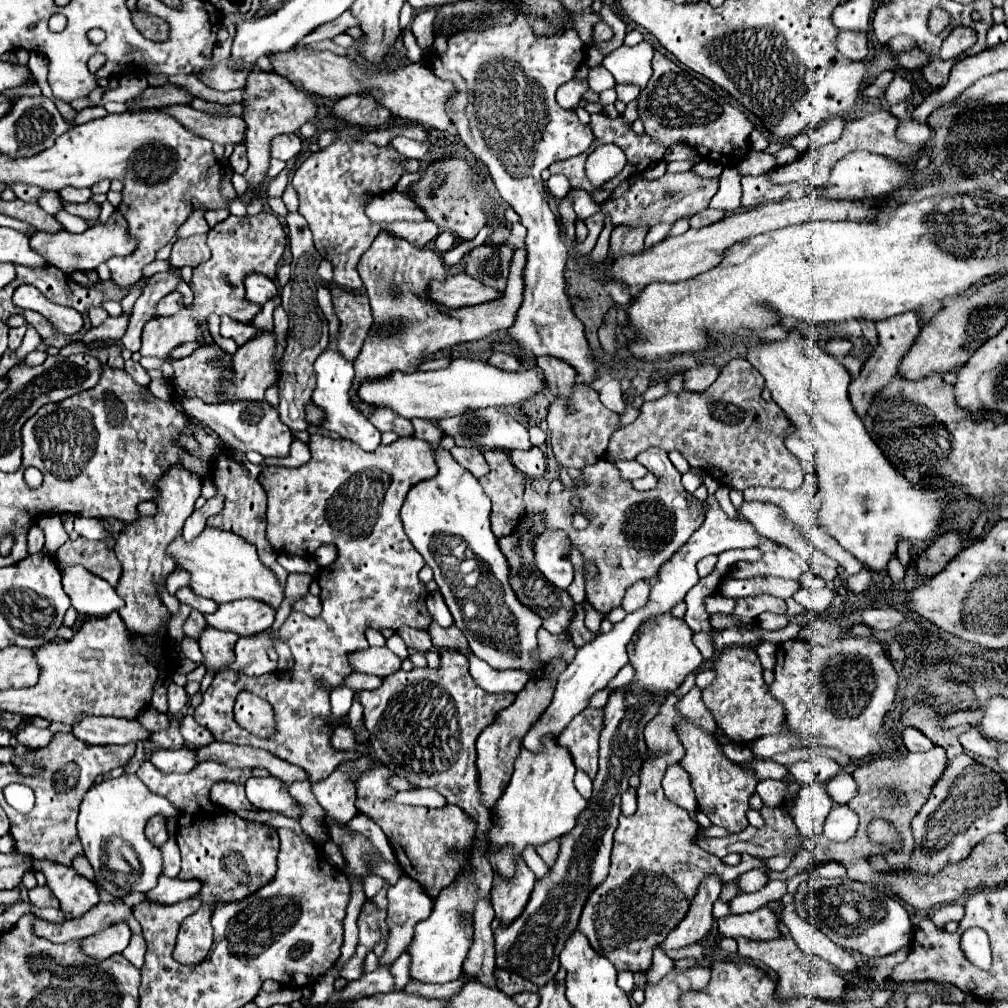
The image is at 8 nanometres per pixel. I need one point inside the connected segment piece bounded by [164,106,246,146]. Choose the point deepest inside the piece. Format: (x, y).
(229, 130)

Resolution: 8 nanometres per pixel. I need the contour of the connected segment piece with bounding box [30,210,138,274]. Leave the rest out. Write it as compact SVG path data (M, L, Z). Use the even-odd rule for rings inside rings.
M114 210L108 218L106 224L96 224L90 230L82 232L82 234L70 234L66 230L56 232L56 234L36 234L32 236L32 248L34 248L34 240L42 238L42 244L36 246L36 252L40 256L46 256L46 260L50 260L56 268L60 268L64 274L72 274L72 272L88 272L88 270L96 270L98 264L110 260L112 256L128 256L130 252L136 250L138 242L136 238L130 236L128 232L128 222L126 218L120 214L120 210Z

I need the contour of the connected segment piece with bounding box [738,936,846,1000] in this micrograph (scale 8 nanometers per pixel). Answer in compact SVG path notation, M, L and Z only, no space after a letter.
M780 936L774 940L738 940L738 954L740 956L756 956L764 964L770 966L772 970L784 972L780 974L778 980L778 996L780 998L790 998L790 996L814 996L822 1000L836 1000L844 994L846 990L846 980L838 976L836 968L828 964L826 960L802 952L796 942L790 936Z

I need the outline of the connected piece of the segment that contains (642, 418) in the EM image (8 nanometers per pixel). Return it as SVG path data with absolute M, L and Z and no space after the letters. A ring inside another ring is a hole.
M732 360L706 392L682 390L644 402L638 418L612 434L608 460L634 460L640 452L656 446L666 452L682 452L692 468L706 470L728 488L770 486L796 490L804 482L804 470L800 460L784 446L786 436L796 428L776 402L762 400L762 388L764 380L748 360Z

